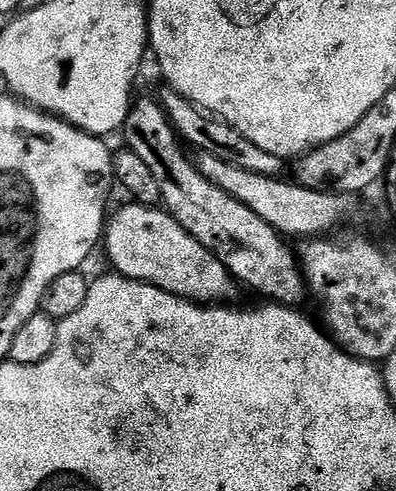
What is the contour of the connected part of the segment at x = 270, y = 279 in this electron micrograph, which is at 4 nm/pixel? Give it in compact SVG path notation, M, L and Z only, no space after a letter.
M157 98L142 99L139 103L137 100L131 106L125 135L125 146L134 151L136 157L141 157L144 165L152 169L156 181L160 181L161 206L181 227L188 229L204 249L212 252L243 288L251 287L266 298L263 300L284 307L303 306L301 303L308 299L308 288L300 260L292 247L290 251L291 244L268 225L268 221L256 217L248 205L240 205L236 197L228 197L224 189L216 189L208 177L199 173L195 160L186 156L187 148Z

